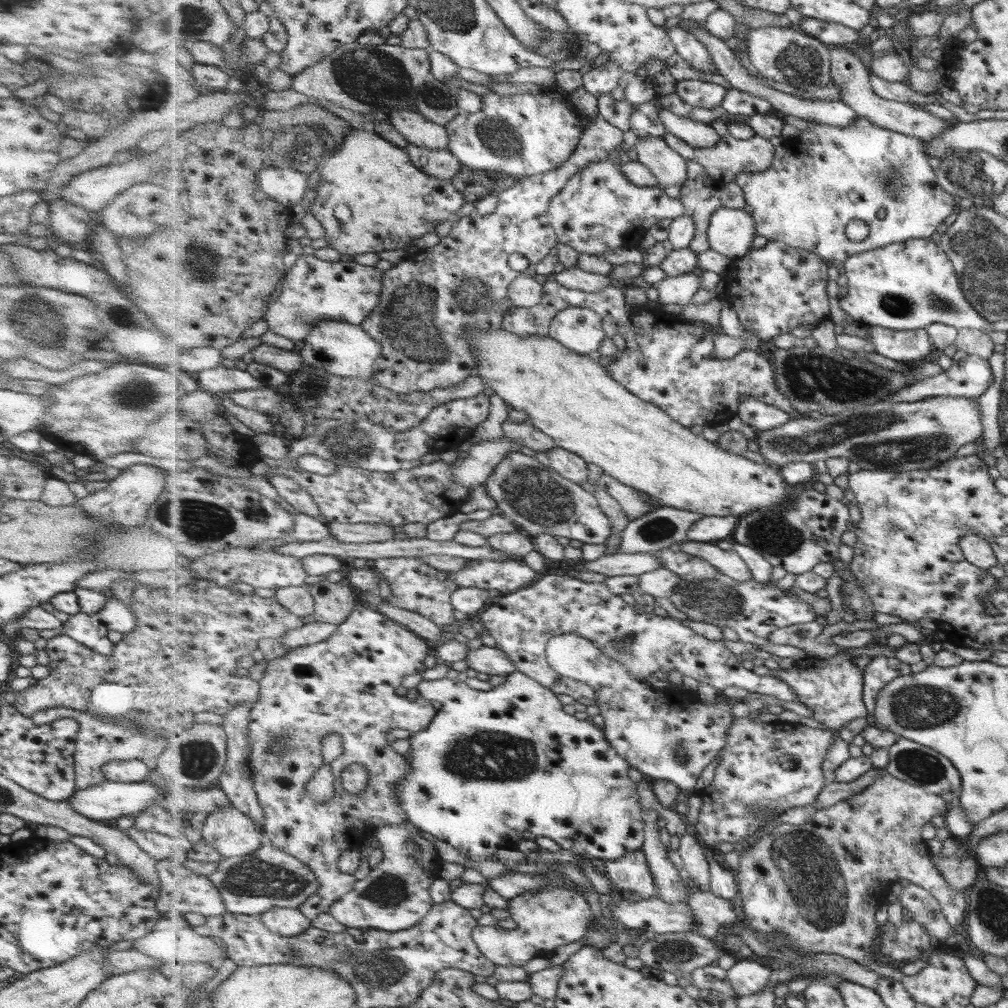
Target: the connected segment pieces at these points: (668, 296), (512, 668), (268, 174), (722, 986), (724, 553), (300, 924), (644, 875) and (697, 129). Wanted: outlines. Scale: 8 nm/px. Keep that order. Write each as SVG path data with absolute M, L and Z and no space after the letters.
M700 271L686 273L677 277L668 277L657 286L658 305L686 305L692 302L693 296L701 289L703 278Z
M482 645L469 650L467 662L471 669L488 675L509 676L518 670L516 664L500 648Z
M269 167L258 174L261 188L281 204L292 206L299 204L310 192L307 174L295 169Z
M717 964L696 968L690 975L690 982L709 997L720 998L727 995L737 997L738 995L728 981L727 971Z
M687 540L681 544L682 552L696 555L705 561L712 563L723 574L728 574L737 582L745 582L753 578L751 569L737 552L731 550L721 550L716 542L708 543L701 541Z
M272 908L259 916L269 930L281 936L301 936L314 922L299 908Z
M642 849L630 852L623 858L603 860L603 863L610 882L622 893L633 892L640 900L659 897L659 890Z
M663 108L660 118L673 138L685 140L691 146L713 148L722 139L710 123L681 117Z

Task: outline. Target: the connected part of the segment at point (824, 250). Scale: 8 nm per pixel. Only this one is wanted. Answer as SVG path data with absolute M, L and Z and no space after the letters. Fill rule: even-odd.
M858 116L854 120L854 124L850 124L847 128L833 126L831 124L818 124L815 129L808 133L803 133L803 136L805 142L799 139L784 139L783 143L776 147L776 157L773 159L771 168L767 168L760 173L745 171L739 173L735 178L736 183L740 184L744 190L746 204L753 208L752 215L756 222L757 236L764 236L769 241L786 242L789 246L813 251L828 262L839 260L841 263L844 263L850 256L875 250L885 245L889 246L893 243L905 242L912 239L931 239L931 236L937 233L939 224L948 223L960 212L961 206L958 199L952 194L949 194L949 191L946 191L939 184L939 180L936 177L936 170L929 164L929 154L926 153L926 141L923 138L881 128L863 116ZM855 219L864 220L869 225L869 236L863 242L853 242L847 236L847 226L849 226L851 220Z

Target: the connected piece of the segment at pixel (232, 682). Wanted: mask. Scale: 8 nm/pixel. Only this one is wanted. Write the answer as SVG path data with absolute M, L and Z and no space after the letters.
M194 580L193 584L188 584L185 588L149 590L144 586L135 586L128 607L137 624L131 632L122 635L122 639L113 645L112 653L107 656L77 644L63 633L50 638L44 646L50 660L47 665L49 674L36 680L25 691L17 693L12 707L19 714L30 718L44 707L69 706L73 710L113 714L111 718L117 722L133 720L133 724L153 730L181 730L193 726L199 712L214 712L225 716L235 705L253 706L260 699L261 683L248 676L233 673L239 668L237 658L253 654L264 638L281 639L289 630L305 625L303 617L293 614L275 597L243 594L236 588L213 586L208 580Z

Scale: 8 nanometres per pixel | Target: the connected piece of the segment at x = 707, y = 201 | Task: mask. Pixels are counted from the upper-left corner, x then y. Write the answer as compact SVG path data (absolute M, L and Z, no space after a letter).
M688 160L688 177L681 186L679 198L685 205L686 214L695 221L696 235L690 247L699 254L711 249L708 239L710 218L722 207L720 190L724 184L722 179L712 177L701 163Z

